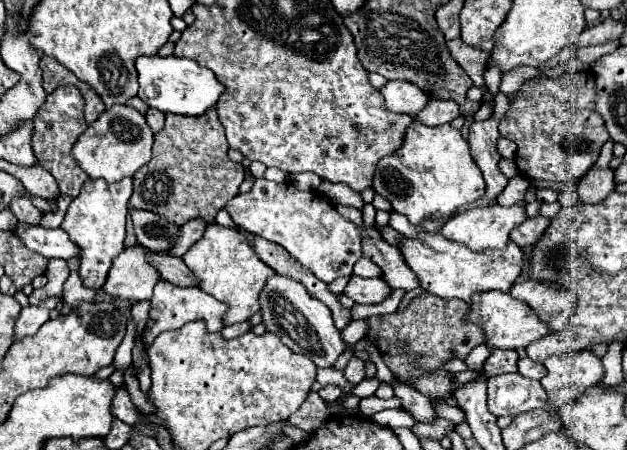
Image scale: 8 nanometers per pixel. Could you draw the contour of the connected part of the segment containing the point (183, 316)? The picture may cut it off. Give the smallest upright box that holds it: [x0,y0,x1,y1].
[145,280,225,348]

